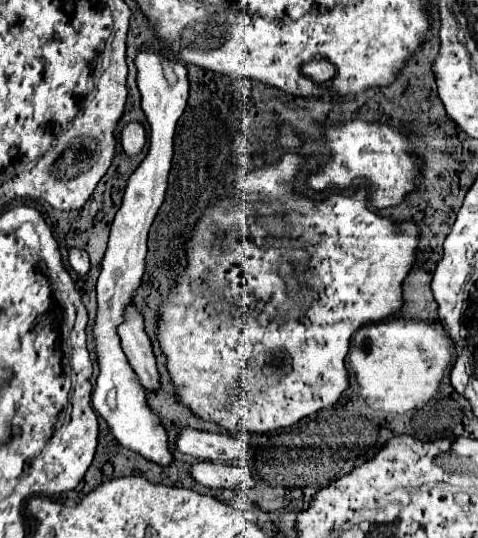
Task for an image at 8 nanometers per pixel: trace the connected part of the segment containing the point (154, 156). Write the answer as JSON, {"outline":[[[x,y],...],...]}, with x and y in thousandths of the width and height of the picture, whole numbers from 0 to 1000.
{"outline":[[[308,86],[295,89],[282,104],[287,123],[287,164],[295,171],[295,201],[312,223],[316,260],[312,283],[291,312],[274,323],[270,342],[262,349],[257,379],[236,409],[228,457],[215,480],[215,502],[203,520],[203,591],[195,602],[195,632],[207,677],[207,703],[195,725],[195,758],[207,773],[215,773],[262,833],[295,844],[299,851],[328,859],[333,866],[354,866],[362,848],[354,836],[354,810],[333,773],[312,758],[303,721],[291,714],[282,688],[266,673],[266,662],[253,651],[253,632],[245,625],[245,610],[262,599],[262,576],[278,569],[278,554],[287,535],[295,532],[295,517],[303,506],[303,476],[308,476],[308,435],[324,409],[328,390],[345,372],[349,327],[358,316],[362,294],[362,249],[370,223],[379,219],[391,182],[395,182],[395,149],[391,126],[366,108],[349,108],[337,93]]]}

